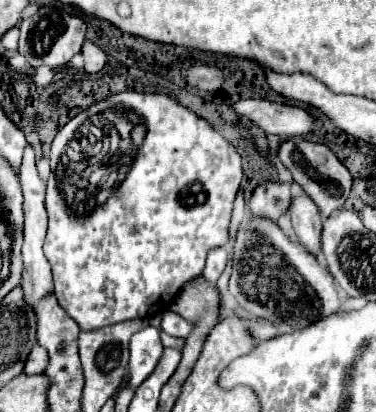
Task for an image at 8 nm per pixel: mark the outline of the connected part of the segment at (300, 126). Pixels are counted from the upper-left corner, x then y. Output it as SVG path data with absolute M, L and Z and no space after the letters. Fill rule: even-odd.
M249 98L249 100L239 100L233 108L241 118L259 126L265 134L279 134L283 138L311 134L317 124L315 116L311 116L301 106L293 104Z

